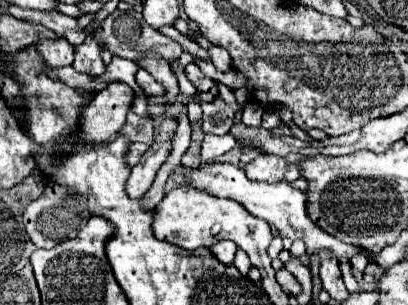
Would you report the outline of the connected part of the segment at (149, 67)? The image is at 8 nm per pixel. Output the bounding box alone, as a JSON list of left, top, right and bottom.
[139,56,179,106]

